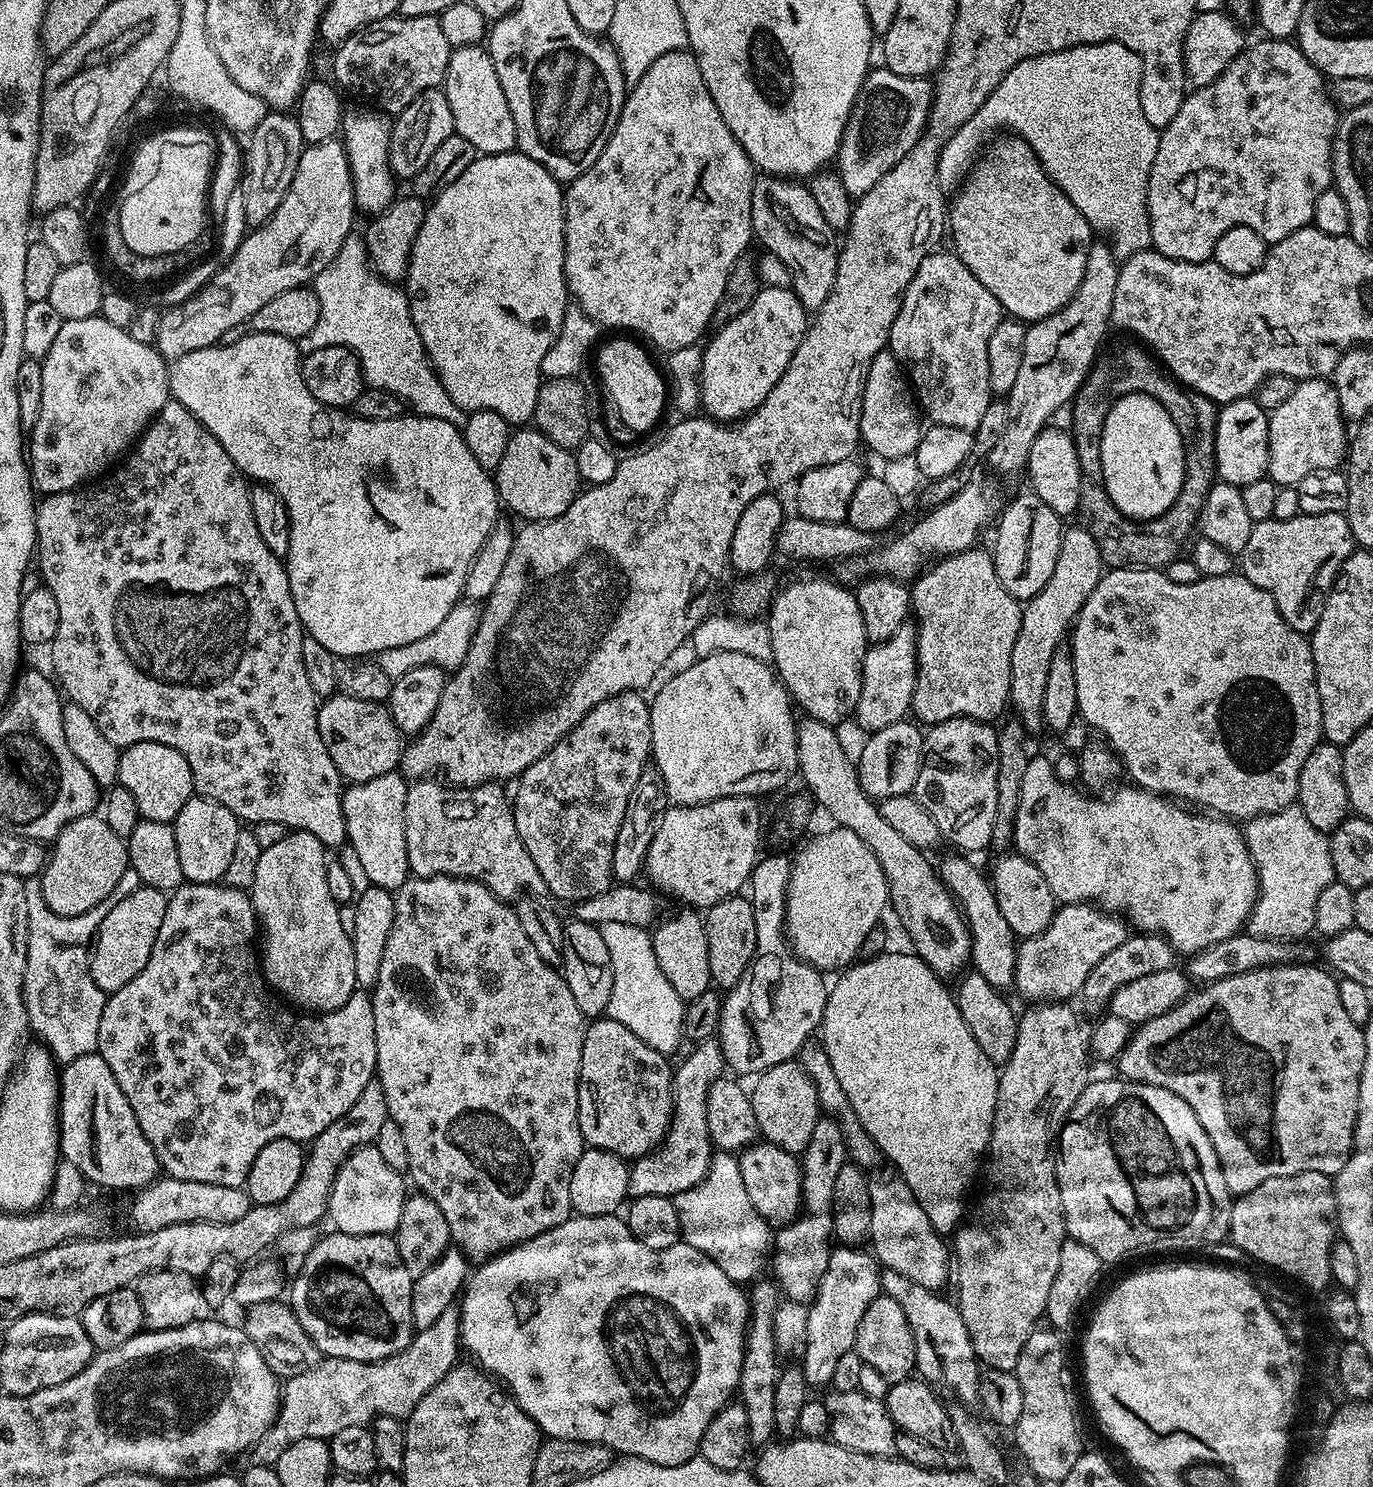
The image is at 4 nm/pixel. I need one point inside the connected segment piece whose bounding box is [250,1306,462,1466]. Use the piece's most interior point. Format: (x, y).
(337, 1393)

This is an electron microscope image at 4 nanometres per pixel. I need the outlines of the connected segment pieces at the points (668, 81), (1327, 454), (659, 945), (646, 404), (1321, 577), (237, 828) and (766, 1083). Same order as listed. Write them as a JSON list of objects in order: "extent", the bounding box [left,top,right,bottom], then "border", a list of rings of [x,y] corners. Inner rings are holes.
[{"extent":[564,50,753,354],"border":[[[690,50],[662,54],[662,58],[658,58],[658,62],[654,62],[654,66],[650,66],[650,70],[646,70],[625,95],[614,134],[610,134],[610,142],[606,142],[602,154],[598,154],[598,162],[594,162],[590,170],[578,174],[578,178],[564,188],[564,277],[571,299],[598,325],[641,332],[645,341],[653,340],[665,354],[696,344],[699,336],[712,324],[722,290],[726,290],[726,278],[730,278],[730,266],[749,251],[748,243],[753,243],[750,218],[753,179],[752,159],[742,150],[734,134],[730,134],[730,126],[722,122],[718,106],[714,106],[714,98],[710,98],[710,90],[706,90],[706,82],[702,82],[702,70],[698,70],[695,54]]]},{"extent":[1268,378,1350,486],"border":[[[1317,378],[1301,380],[1296,385],[1294,394],[1282,402],[1282,406],[1271,409],[1268,418],[1268,476],[1277,486],[1294,486],[1306,478],[1306,474],[1314,474],[1314,470],[1330,470],[1340,468],[1345,463],[1350,432],[1346,429],[1346,421],[1338,406],[1338,394],[1334,390],[1331,379]]]},{"extent":[650,906,713,1002],"border":[[[688,906],[681,909],[681,912],[674,913],[669,920],[661,919],[651,929],[650,935],[654,946],[654,958],[658,958],[658,966],[662,966],[666,982],[670,982],[670,986],[674,986],[674,991],[681,1000],[687,1002],[698,998],[698,994],[709,991],[713,982],[710,974],[710,950],[706,946],[704,916]]]},{"extent":[595,340,666,434],"border":[[[608,340],[599,345],[595,353],[596,372],[600,375],[600,384],[604,387],[607,399],[618,406],[618,414],[622,414],[622,422],[630,426],[637,434],[648,432],[660,420],[664,408],[666,412],[666,384],[660,377],[654,361],[648,357],[643,343],[635,344],[632,340]]]},{"extent":[1238,514,1354,634],"border":[[[1318,514],[1317,516],[1299,515],[1289,520],[1262,520],[1252,525],[1250,542],[1238,553],[1239,571],[1254,586],[1262,586],[1270,598],[1274,598],[1274,606],[1294,626],[1294,630],[1311,634],[1318,626],[1318,618],[1322,614],[1328,594],[1332,591],[1332,583],[1340,575],[1340,567],[1354,551],[1354,541],[1350,534],[1348,517],[1344,514]]]},{"extent":[172,795,242,884],"border":[[[192,795],[178,810],[172,824],[174,838],[178,842],[178,858],[182,861],[182,874],[189,884],[214,884],[223,881],[226,866],[234,855],[238,834],[242,831],[241,821],[235,814],[226,810],[222,802],[214,802],[205,796]]]},{"extent":[750,1060,822,1154],"border":[[[796,1060],[778,1062],[778,1066],[770,1066],[755,1080],[756,1085],[751,1085],[750,1095],[760,1136],[782,1150],[803,1154],[810,1142],[810,1134],[814,1134],[814,1126],[822,1115],[814,1082]]]}]

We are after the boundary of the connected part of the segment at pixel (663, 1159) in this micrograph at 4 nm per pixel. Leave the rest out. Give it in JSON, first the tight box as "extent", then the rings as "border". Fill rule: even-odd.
{"extent":[628,1039,725,1198],"border":[[[715,1039],[699,1041],[684,1061],[674,1068],[672,1078],[672,1125],[664,1142],[653,1152],[631,1161],[628,1174],[628,1194],[632,1198],[671,1196],[675,1198],[706,1178],[712,1165],[714,1145],[706,1120],[708,1088],[725,1075],[724,1052]]]}

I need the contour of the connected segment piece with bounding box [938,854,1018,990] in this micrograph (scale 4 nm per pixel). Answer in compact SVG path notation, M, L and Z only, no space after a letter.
M952 854L941 864L938 864L940 880L948 887L949 894L960 905L964 921L968 923L968 933L972 939L971 967L990 982L998 990L1011 989L1014 985L1014 970L1016 969L1016 950L1018 937L1010 930L1006 918L1002 918L1002 910L998 910L996 895L992 889L989 877L984 876L971 864L964 854Z

